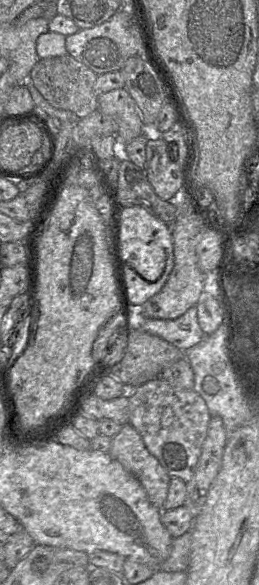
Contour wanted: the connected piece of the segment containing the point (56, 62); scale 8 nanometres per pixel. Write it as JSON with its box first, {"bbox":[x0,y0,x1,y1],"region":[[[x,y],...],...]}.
{"bbox":[29,53,98,119],"region":[[[68,53],[63,56],[39,59],[29,75],[36,89],[53,107],[71,111],[79,119],[85,118],[97,109],[98,96],[93,91],[97,74]]]}

